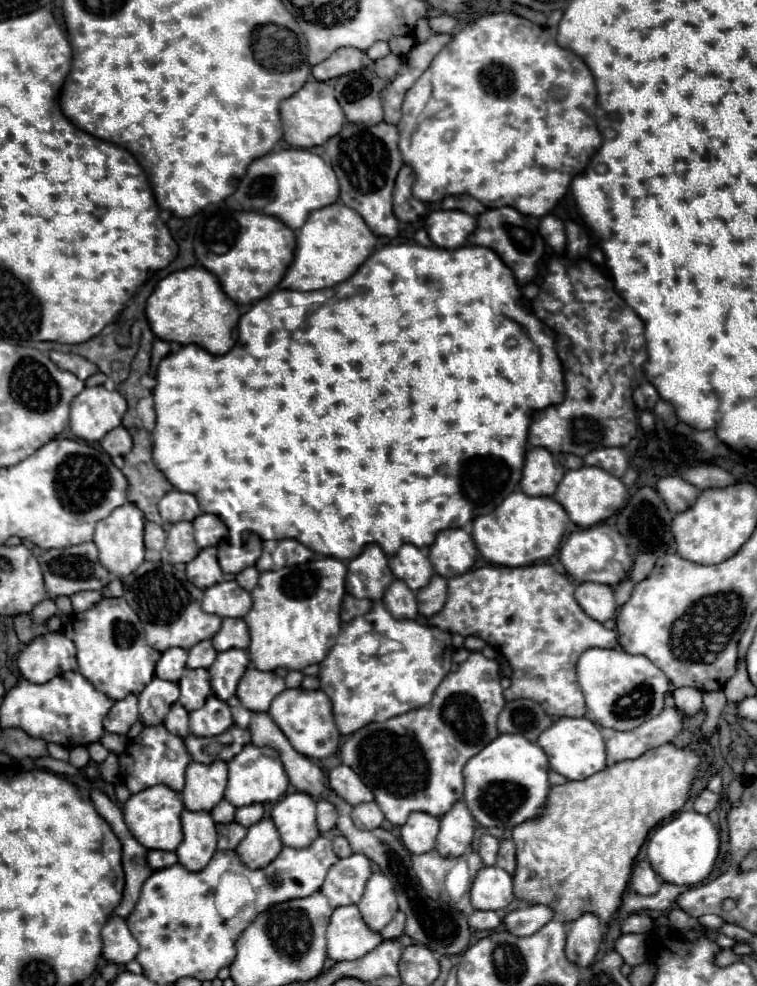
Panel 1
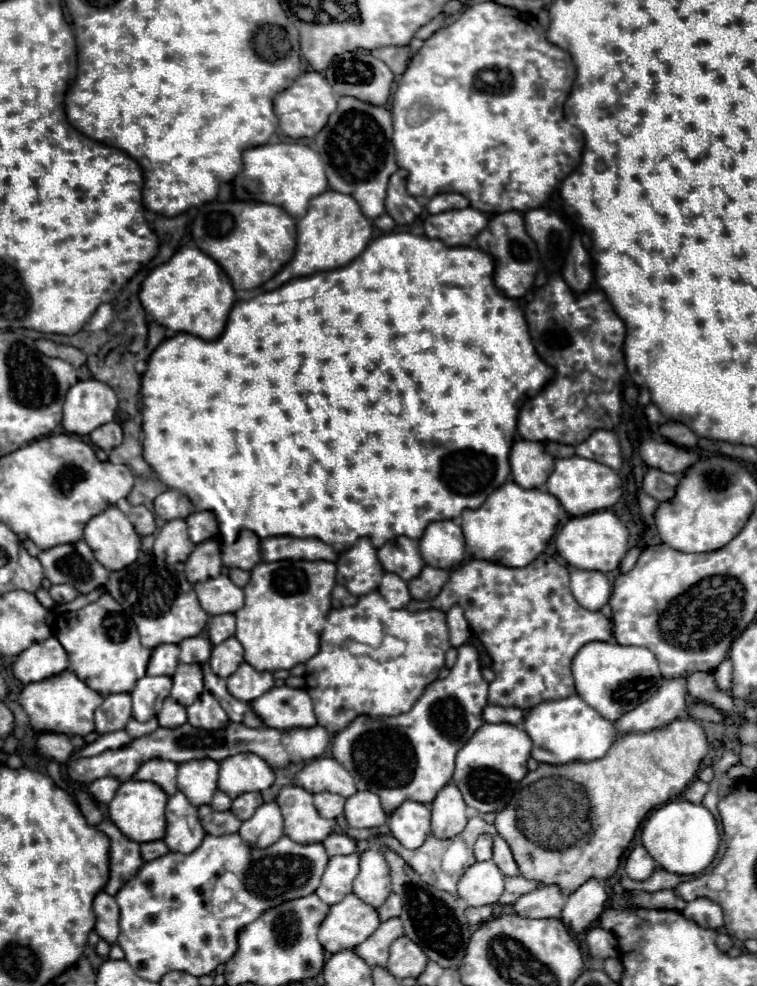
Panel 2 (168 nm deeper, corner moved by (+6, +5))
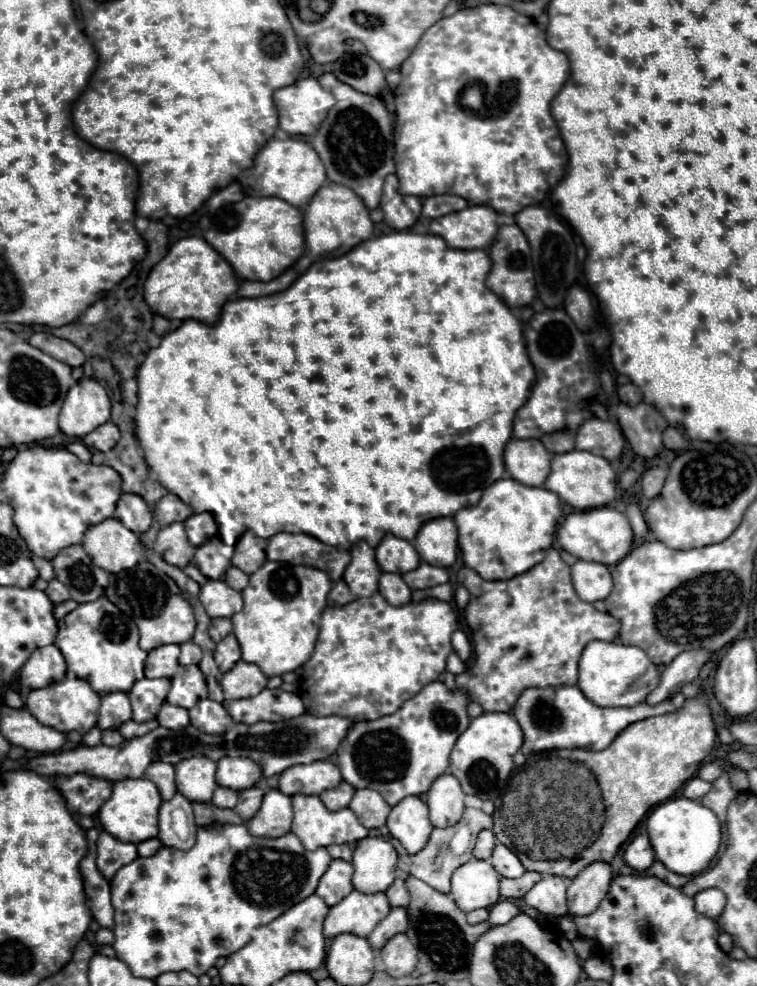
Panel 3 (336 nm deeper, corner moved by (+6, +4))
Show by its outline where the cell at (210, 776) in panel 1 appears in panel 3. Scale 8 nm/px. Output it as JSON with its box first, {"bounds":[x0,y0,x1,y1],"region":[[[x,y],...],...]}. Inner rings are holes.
{"bounds":[176,757,216,801],"region":[[[190,757],[176,765],[176,787],[190,801],[210,801],[216,789],[216,763],[208,757]]]}

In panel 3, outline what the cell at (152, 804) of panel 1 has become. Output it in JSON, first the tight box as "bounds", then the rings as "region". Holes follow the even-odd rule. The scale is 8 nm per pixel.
{"bounds":[98,777,162,843],"region":[[[140,777],[140,779],[124,779],[118,781],[112,789],[112,797],[100,807],[98,819],[110,835],[114,835],[120,841],[128,843],[142,843],[146,839],[158,837],[158,809],[160,809],[162,797],[152,785],[152,781]]]}

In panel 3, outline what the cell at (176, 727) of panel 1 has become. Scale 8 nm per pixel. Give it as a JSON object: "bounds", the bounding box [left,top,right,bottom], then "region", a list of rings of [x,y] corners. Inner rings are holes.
{"bounds":[156,703,190,729],"region":[[[164,703],[162,709],[158,711],[156,715],[158,723],[166,729],[184,729],[190,721],[188,721],[188,711],[186,709],[180,709],[176,705],[168,705]]]}

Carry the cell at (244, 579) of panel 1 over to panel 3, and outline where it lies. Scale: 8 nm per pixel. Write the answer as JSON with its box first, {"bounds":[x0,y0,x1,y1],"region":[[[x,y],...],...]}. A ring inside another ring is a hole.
{"bounds":[226,567,248,591],"region":[[[230,567],[230,569],[226,571],[226,583],[228,583],[232,589],[242,591],[242,589],[248,585],[248,575],[242,573],[242,571],[236,569],[236,567]]]}

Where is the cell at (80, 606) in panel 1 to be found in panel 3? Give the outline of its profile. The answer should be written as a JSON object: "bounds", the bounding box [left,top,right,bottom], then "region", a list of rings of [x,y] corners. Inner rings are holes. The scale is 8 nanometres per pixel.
{"bounds":[46,579,70,603],"region":[[[52,579],[46,587],[46,595],[52,603],[62,603],[62,601],[68,601],[70,599],[70,593],[68,589],[58,581],[58,579]]]}

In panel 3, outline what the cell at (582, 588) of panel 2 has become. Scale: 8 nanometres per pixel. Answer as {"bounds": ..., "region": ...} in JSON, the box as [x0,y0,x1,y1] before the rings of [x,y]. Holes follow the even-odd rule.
{"bounds":[572,561,612,603],"region":[[[576,561],[572,565],[572,583],[582,601],[594,603],[606,599],[612,591],[612,577],[610,569],[600,563]]]}

